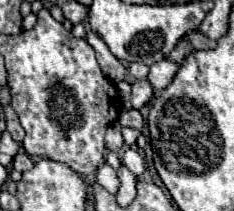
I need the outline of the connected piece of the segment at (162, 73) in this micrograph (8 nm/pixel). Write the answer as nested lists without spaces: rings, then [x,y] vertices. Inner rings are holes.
[[[161,60],[161,62],[155,62],[151,68],[149,68],[149,84],[155,88],[155,90],[163,90],[171,80],[173,76],[177,74],[177,68],[179,64],[171,62],[171,60]]]

